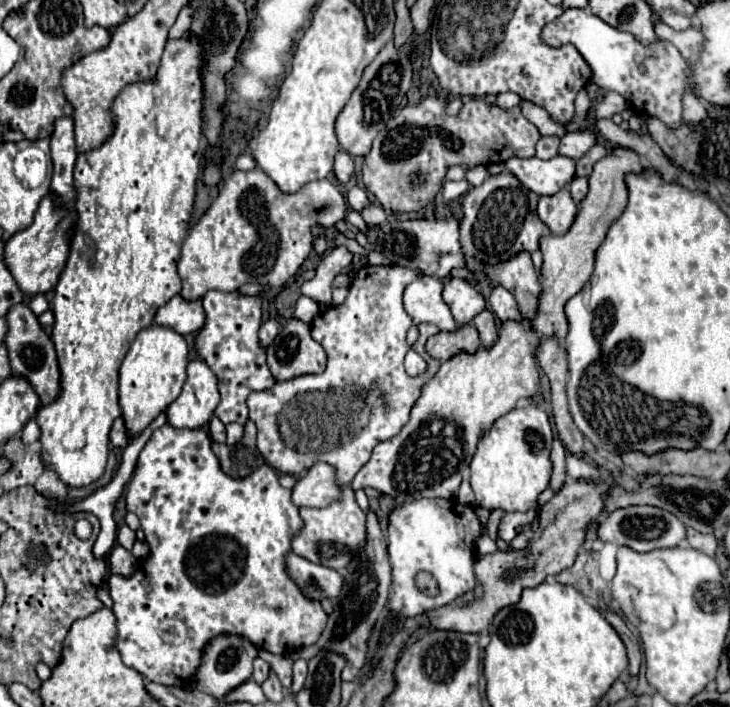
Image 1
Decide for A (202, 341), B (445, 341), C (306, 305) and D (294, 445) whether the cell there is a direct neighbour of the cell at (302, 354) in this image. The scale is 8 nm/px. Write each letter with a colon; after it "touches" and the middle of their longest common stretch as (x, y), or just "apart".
A: touches (268, 366)
B: apart
C: touches (300, 320)
D: touches (311, 374)

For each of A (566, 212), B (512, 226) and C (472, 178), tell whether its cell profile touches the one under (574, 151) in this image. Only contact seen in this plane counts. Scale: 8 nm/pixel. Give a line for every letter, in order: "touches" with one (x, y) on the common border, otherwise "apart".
A: apart
B: apart
C: apart

